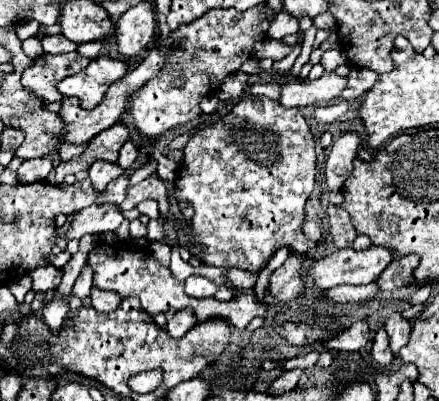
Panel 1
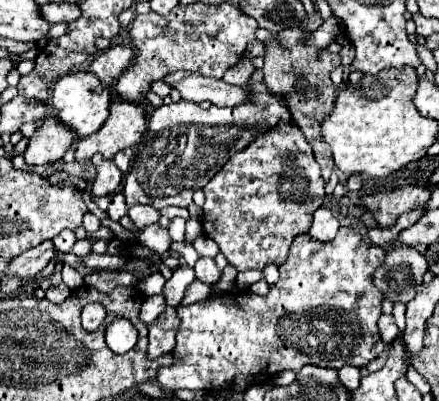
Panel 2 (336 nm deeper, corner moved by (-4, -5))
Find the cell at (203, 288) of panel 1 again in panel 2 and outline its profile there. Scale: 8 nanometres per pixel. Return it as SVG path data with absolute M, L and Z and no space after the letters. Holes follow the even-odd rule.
M201 257L201 259L195 263L193 269L195 269L197 279L203 281L203 283L207 283L207 285L215 285L215 283L219 281L219 277L221 277L221 271L217 269L215 261L209 259L209 257Z

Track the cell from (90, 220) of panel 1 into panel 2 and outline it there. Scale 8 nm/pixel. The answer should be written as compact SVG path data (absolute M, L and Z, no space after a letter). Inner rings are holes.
M43 241L35 249L29 249L29 251L21 253L19 257L13 257L11 265L7 265L5 277L17 277L17 279L35 277L53 259L53 249L55 247L53 247L51 241Z

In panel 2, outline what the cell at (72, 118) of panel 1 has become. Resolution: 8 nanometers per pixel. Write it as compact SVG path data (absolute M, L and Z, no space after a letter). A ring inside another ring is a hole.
M57 113L46 116L43 123L35 129L35 135L29 137L27 149L23 153L27 165L33 167L53 163L75 145L75 133L69 127L59 125L55 116L57 117Z

